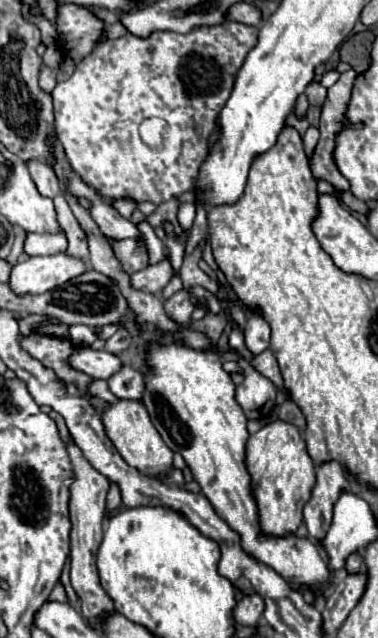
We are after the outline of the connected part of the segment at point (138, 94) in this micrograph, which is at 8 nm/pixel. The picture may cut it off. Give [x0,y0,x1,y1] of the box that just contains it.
[52,21,258,205]

